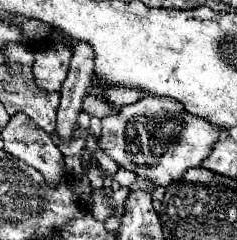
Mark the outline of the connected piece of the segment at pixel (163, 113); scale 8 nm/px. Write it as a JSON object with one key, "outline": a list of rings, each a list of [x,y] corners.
{"outline":[[[145,96],[139,102],[121,108],[119,114],[103,118],[99,144],[119,166],[133,170],[155,184],[169,184],[181,178],[189,168],[201,166],[209,156],[209,150],[213,150],[213,144],[217,144],[219,132],[221,128],[217,128],[217,124],[189,116],[189,112],[175,104],[175,100]]]}

